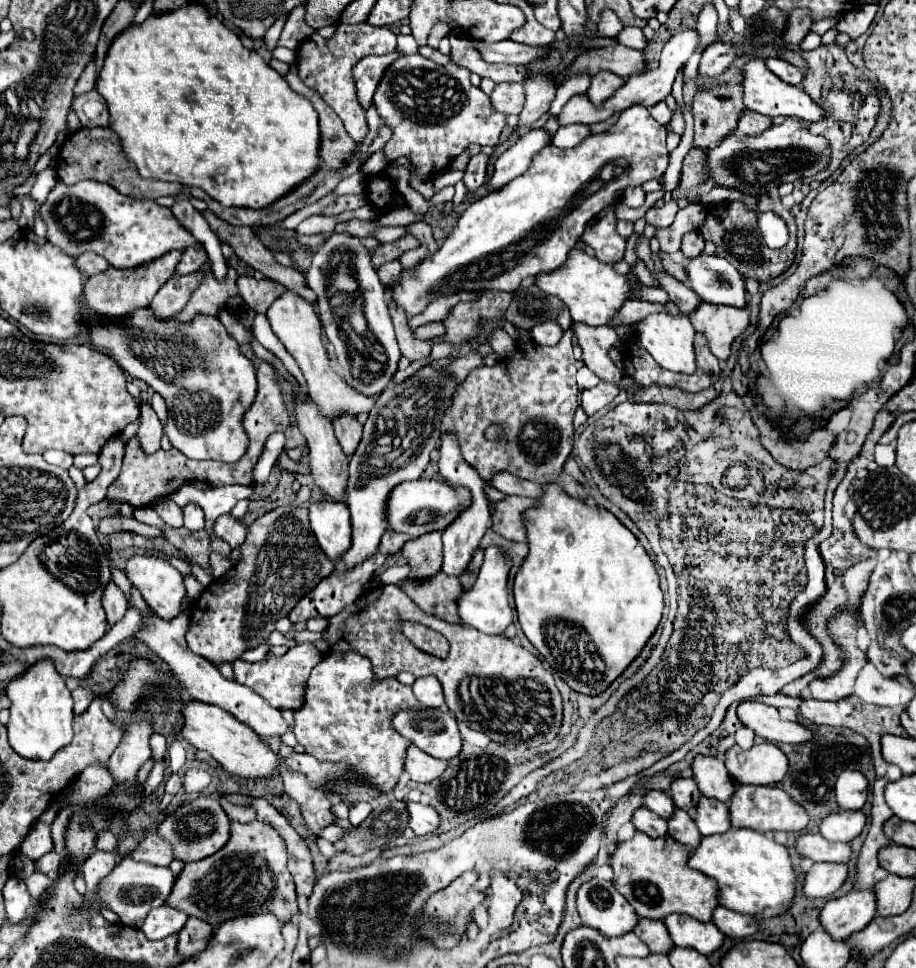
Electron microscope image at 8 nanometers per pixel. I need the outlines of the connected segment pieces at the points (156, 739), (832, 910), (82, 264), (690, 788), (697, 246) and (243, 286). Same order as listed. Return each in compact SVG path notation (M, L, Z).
M152 734L150 746L152 746L152 758L162 760L166 754L166 738L162 734Z
M852 890L840 898L832 898L820 912L820 922L832 938L848 938L864 930L876 916L874 890Z
M80 254L78 260L76 260L78 268L86 274L86 276L92 276L92 274L98 274L98 272L104 272L106 268L110 268L110 264L106 262L106 258L102 258L100 254Z
M676 778L672 782L670 794L672 794L674 804L682 810L694 808L698 804L698 798L700 798L700 790L692 778Z
M698 230L686 232L684 238L682 238L682 254L686 258L694 258L694 256L702 254L702 250L704 250L704 238L702 238L702 234L698 234Z
M240 276L238 278L238 290L242 300L258 314L266 314L266 310L272 306L272 302L286 292L284 286L274 284L272 280L256 280L252 276Z

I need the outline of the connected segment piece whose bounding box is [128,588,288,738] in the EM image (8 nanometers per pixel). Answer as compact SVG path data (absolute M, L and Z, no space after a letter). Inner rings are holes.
M132 588L130 592L130 600L128 600L128 606L130 608L136 608L136 610L142 610L144 614L144 620L140 624L140 630L134 634L134 640L138 642L144 642L154 654L158 654L172 670L172 674L176 676L176 680L186 688L186 692L190 694L192 700L196 702L204 702L204 704L214 704L214 706L220 706L222 710L230 712L234 718L238 718L240 722L244 722L246 726L250 726L256 734L260 736L282 736L286 732L286 724L284 724L284 718L280 716L280 710L272 708L264 698L260 698L258 694L254 694L250 688L238 684L236 680L226 680L218 668L210 662L206 662L206 658L194 654L188 646L186 646L186 630L188 630L188 616L186 614L180 614L178 618L174 618L172 622L164 622L162 618L154 616L150 612L150 608L146 606L146 602L142 600L142 596L138 594L138 590Z

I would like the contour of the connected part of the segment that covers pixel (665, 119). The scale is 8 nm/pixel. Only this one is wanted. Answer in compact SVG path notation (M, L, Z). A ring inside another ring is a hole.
M658 102L656 106L650 108L650 114L656 118L656 122L660 124L668 124L670 122L670 110L666 106L666 102Z

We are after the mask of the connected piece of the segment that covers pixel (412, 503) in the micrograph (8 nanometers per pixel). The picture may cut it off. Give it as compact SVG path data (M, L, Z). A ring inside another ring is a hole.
M414 480L402 482L396 486L388 500L388 522L396 532L406 532L412 538L434 530L446 530L450 522L458 518L458 514L470 504L470 490L452 486L444 480Z

